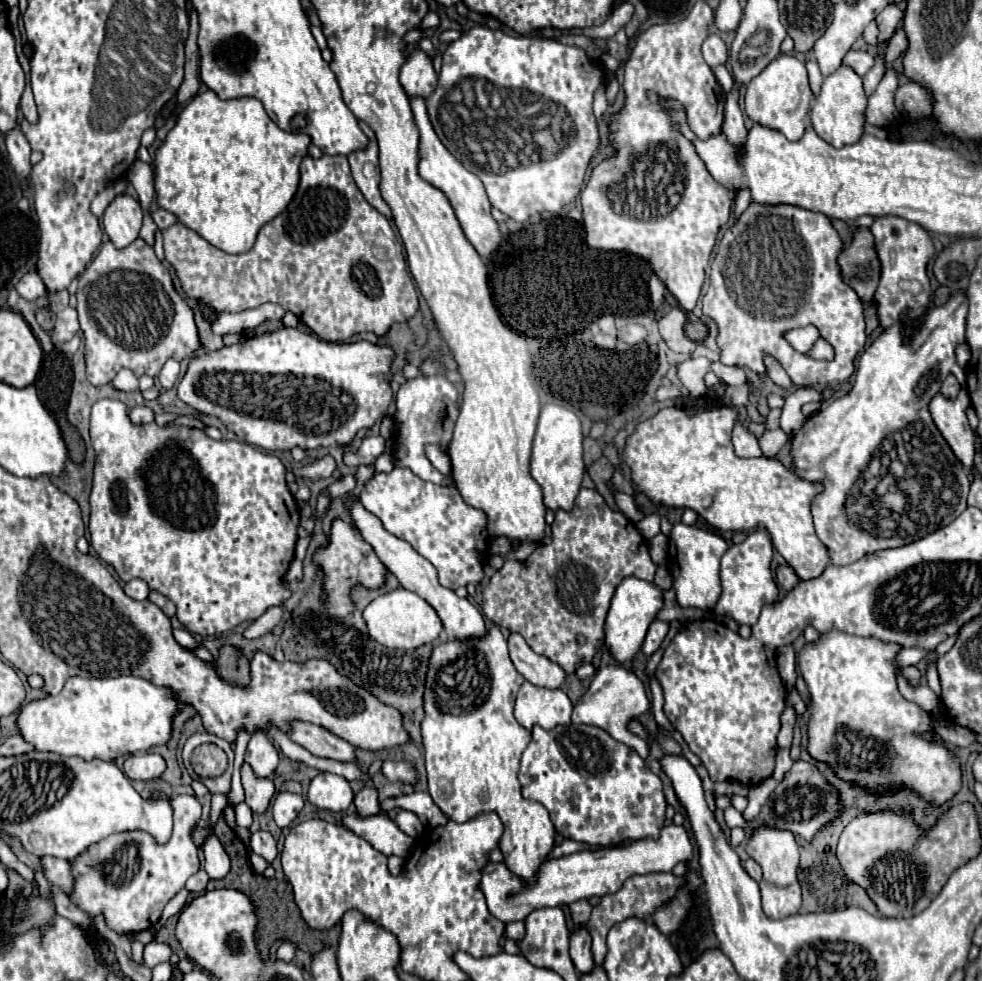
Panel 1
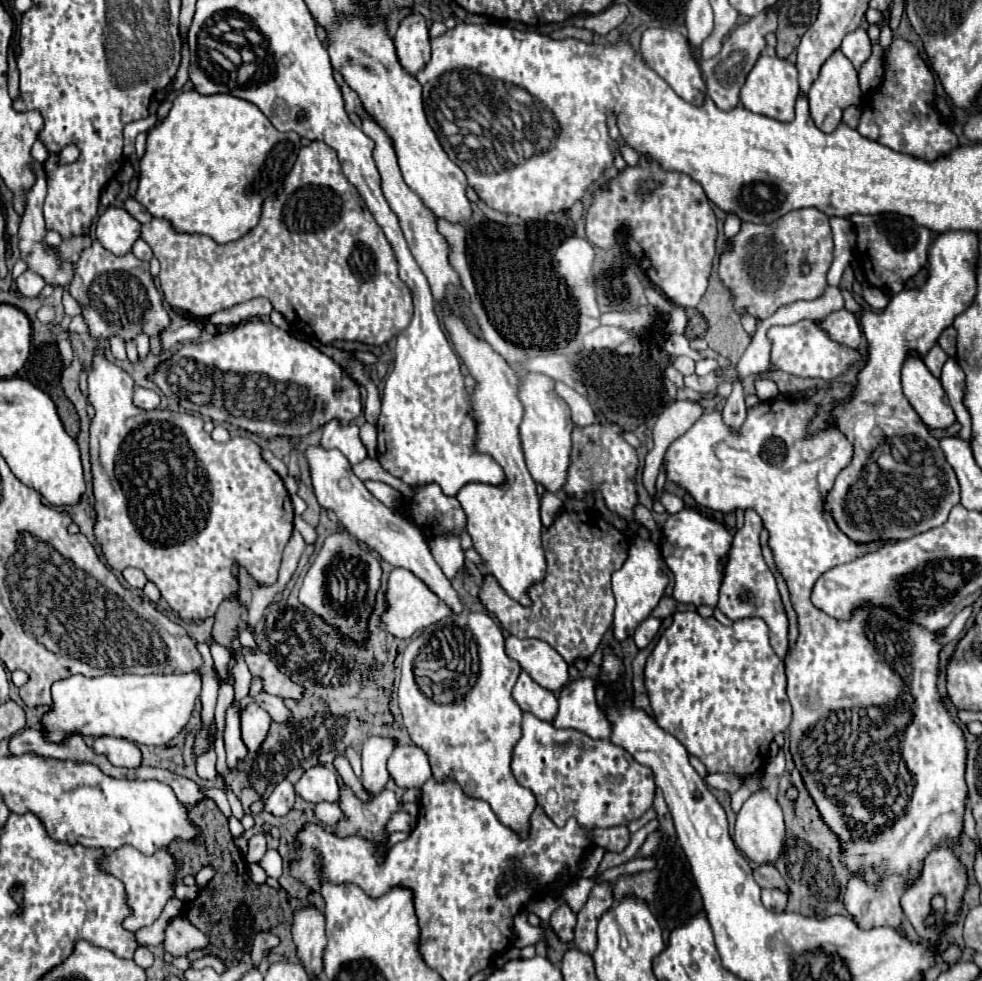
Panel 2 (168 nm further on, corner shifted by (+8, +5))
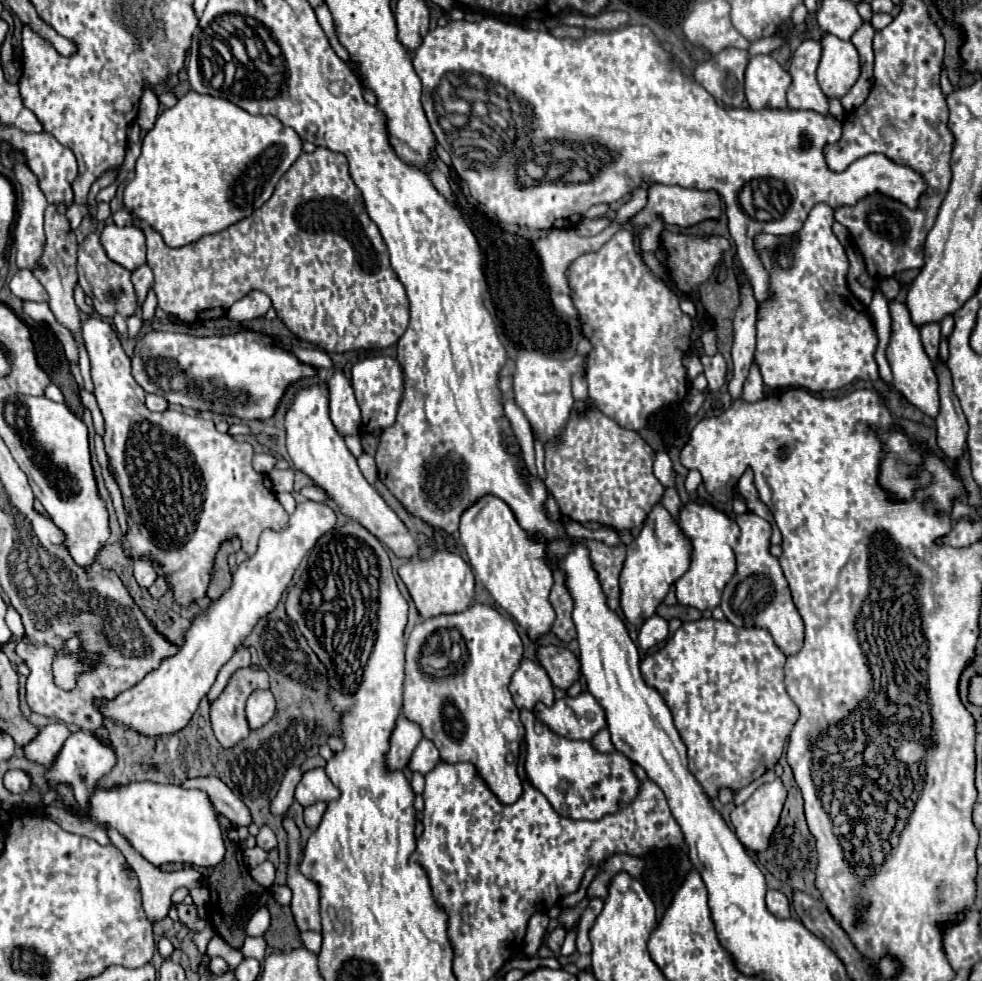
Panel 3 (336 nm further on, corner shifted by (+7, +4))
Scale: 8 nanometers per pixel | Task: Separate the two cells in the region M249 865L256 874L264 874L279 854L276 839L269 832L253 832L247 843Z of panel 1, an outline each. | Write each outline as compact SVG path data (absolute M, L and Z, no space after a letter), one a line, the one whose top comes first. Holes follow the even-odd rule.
M263 830L252 833L247 848L249 848L250 853L263 856L270 864L274 863L276 856L279 854L276 839L269 832Z
M248 853L248 860L249 860L249 865L251 866L252 870L256 874L264 874L266 868L269 868L270 862L267 862L263 856L259 856L259 854L255 853Z

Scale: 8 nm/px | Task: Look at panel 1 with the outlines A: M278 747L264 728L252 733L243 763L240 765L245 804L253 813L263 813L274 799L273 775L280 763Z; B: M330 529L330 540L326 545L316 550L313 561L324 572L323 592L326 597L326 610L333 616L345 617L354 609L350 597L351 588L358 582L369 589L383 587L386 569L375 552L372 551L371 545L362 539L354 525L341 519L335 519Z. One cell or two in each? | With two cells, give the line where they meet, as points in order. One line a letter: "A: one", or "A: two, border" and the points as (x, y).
A: two, border (244, 761), (248, 763), (257, 775), (272, 777)
B: one

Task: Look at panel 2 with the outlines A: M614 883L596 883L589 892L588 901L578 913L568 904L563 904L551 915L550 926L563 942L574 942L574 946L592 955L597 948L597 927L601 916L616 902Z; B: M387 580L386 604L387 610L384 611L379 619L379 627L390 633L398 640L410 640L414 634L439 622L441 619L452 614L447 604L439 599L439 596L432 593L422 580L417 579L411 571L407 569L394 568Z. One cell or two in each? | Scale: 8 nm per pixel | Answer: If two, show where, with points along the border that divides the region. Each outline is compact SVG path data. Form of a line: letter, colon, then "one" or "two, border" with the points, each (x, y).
A: two, border (576, 913), (574, 927), (573, 941)
B: one

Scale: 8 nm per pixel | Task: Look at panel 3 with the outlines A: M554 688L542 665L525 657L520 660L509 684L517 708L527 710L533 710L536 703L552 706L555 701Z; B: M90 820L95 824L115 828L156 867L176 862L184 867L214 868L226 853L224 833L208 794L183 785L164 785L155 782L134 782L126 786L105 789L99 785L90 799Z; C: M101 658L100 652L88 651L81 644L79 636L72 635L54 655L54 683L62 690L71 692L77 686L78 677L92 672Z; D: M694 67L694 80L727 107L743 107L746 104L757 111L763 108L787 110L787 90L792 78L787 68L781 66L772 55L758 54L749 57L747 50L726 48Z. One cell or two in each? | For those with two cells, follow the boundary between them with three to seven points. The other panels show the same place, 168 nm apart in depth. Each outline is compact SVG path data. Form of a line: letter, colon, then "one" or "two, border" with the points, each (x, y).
A: one
B: one
C: one
D: two, border (749, 57), (745, 65), (743, 84), (744, 100), (746, 103)

